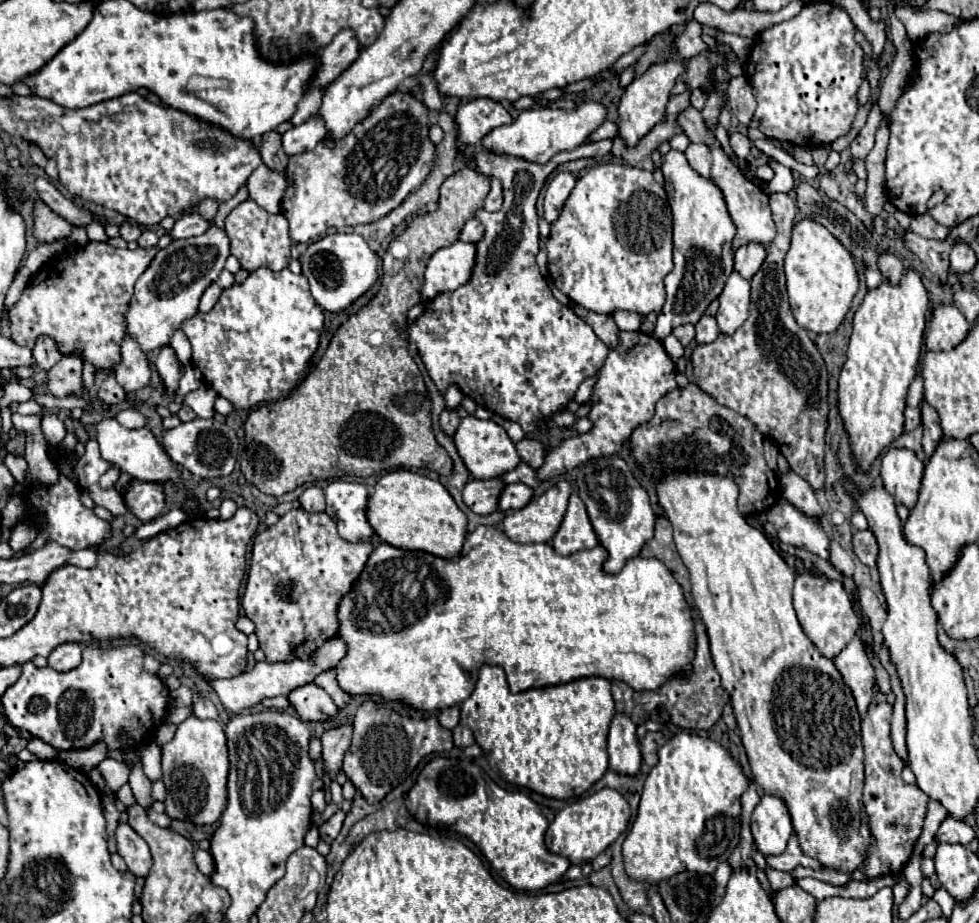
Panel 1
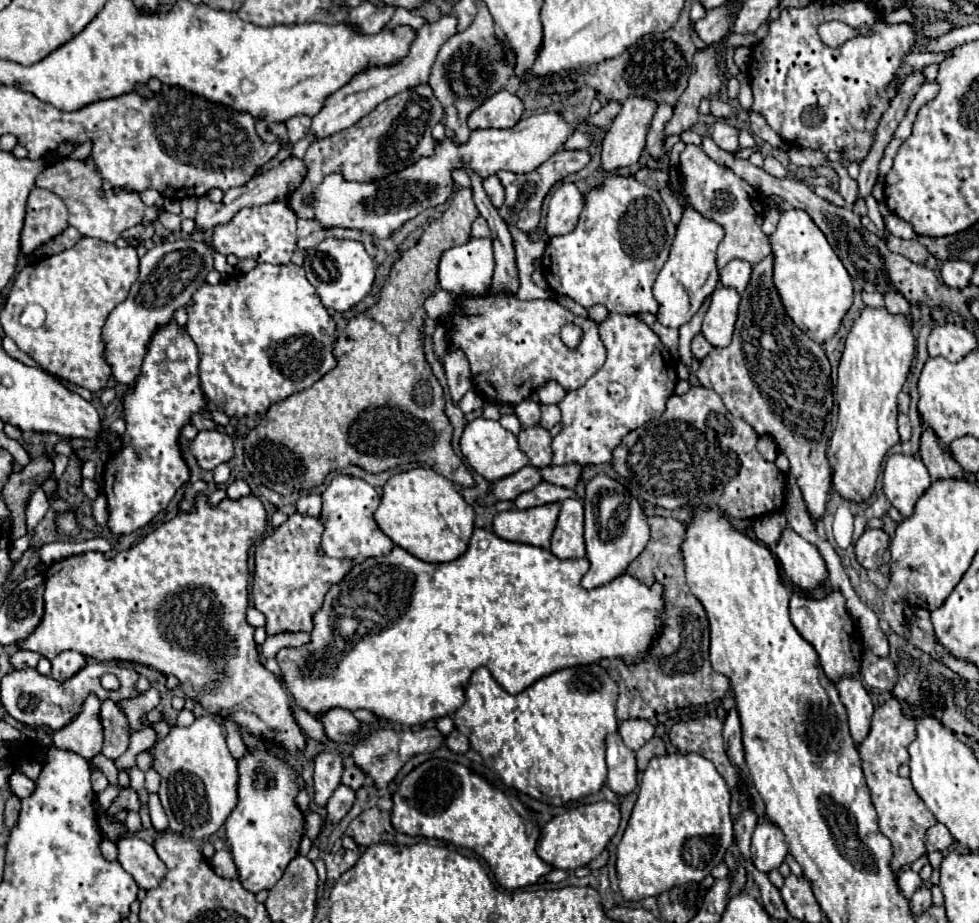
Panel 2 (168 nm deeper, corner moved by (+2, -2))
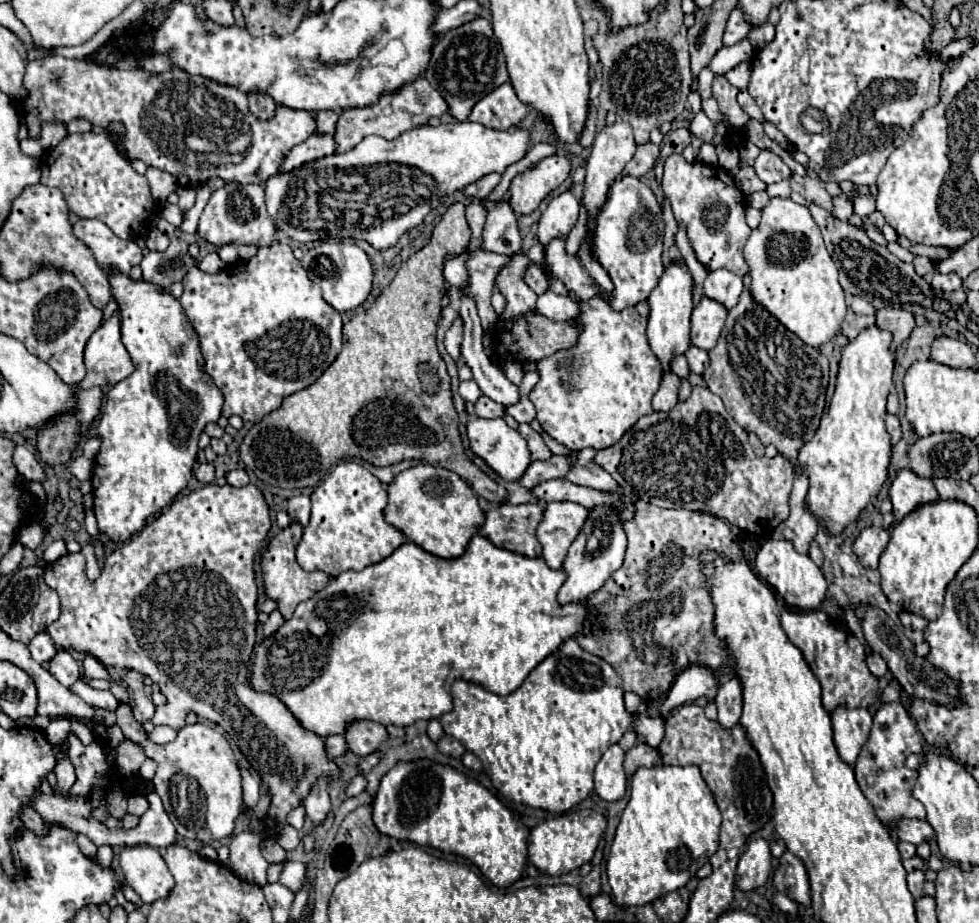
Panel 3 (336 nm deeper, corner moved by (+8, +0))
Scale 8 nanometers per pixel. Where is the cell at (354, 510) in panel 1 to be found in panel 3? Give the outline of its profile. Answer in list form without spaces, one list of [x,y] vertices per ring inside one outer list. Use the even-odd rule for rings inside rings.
[[[340,462],[338,466],[334,466],[328,478],[312,492],[310,498],[312,498],[312,516],[296,548],[298,564],[308,572],[324,570],[330,576],[338,576],[346,570],[362,570],[370,564],[376,564],[388,558],[400,544],[406,542],[406,536],[400,530],[384,522],[382,512],[386,508],[386,490],[382,482],[356,462]]]

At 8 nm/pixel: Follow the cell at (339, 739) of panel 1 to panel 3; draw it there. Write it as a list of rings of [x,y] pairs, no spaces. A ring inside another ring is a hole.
[[[318,778],[310,790],[310,794],[304,800],[306,816],[314,820],[314,824],[322,822],[326,814],[330,812],[330,796],[328,796],[328,782],[326,778]]]

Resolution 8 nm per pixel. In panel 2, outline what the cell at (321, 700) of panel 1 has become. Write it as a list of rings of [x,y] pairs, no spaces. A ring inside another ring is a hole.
[[[332,708],[330,712],[322,714],[318,720],[324,724],[328,738],[334,740],[336,744],[344,744],[352,740],[360,730],[360,720],[350,710],[342,710],[342,708]]]

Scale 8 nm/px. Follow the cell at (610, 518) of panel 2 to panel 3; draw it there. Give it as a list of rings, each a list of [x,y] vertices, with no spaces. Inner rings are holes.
[[[596,506],[590,510],[590,514],[588,514],[580,534],[572,542],[566,562],[564,562],[564,570],[568,572],[568,578],[558,592],[560,604],[590,598],[596,590],[600,590],[604,586],[606,578],[622,566],[628,540],[626,540],[620,512],[622,512],[622,506]]]

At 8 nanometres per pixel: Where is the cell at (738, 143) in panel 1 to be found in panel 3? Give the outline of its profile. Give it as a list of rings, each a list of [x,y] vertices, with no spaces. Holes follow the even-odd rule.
[[[698,112],[698,114],[694,116],[694,120],[690,122],[690,130],[692,130],[698,138],[702,138],[704,142],[706,142],[706,140],[712,140],[714,134],[716,134],[714,124],[710,122],[710,118],[708,118],[704,112]]]

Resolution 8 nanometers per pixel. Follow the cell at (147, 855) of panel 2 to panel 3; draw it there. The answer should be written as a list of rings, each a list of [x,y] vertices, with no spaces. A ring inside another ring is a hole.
[[[144,844],[124,846],[118,860],[126,886],[130,886],[142,902],[164,898],[174,888],[174,878],[156,848]]]

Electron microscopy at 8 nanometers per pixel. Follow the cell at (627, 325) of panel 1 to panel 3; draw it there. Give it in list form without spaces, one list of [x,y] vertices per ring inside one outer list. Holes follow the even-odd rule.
[[[546,290],[538,296],[536,312],[544,314],[550,320],[572,320],[580,316],[580,302],[574,296],[558,296],[552,290]]]

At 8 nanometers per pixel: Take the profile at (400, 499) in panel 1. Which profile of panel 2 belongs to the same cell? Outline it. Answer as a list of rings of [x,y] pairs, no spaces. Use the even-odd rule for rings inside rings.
[[[414,468],[392,476],[376,510],[380,530],[400,548],[426,562],[452,562],[468,548],[474,530],[474,508],[466,504],[458,488],[432,468]]]

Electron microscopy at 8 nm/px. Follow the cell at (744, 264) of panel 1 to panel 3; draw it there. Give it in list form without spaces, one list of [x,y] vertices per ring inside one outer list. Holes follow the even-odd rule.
[[[726,268],[710,272],[704,282],[704,296],[724,304],[728,310],[738,304],[742,290],[744,290],[742,278]]]

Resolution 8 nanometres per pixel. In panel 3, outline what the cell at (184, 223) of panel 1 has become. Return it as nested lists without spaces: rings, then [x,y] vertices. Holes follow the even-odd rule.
[[[314,134],[310,136],[306,142],[294,146],[282,160],[282,164],[278,166],[278,174],[286,174],[292,172],[308,162],[314,162],[318,158],[330,156],[334,154],[334,140],[332,136],[324,136],[324,134]]]

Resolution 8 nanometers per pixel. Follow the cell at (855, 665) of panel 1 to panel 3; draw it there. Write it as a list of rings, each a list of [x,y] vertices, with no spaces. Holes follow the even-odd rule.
[[[838,706],[832,710],[832,728],[834,728],[834,744],[838,748],[840,758],[854,766],[860,748],[864,746],[870,728],[872,716],[864,708],[846,708]]]

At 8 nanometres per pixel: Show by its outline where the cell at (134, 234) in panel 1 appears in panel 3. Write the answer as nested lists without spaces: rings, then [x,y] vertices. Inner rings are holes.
[[[148,168],[146,178],[148,178],[148,186],[152,190],[152,198],[156,202],[166,202],[166,198],[178,188],[178,184],[174,182],[174,176],[172,174],[166,174],[162,170]]]

